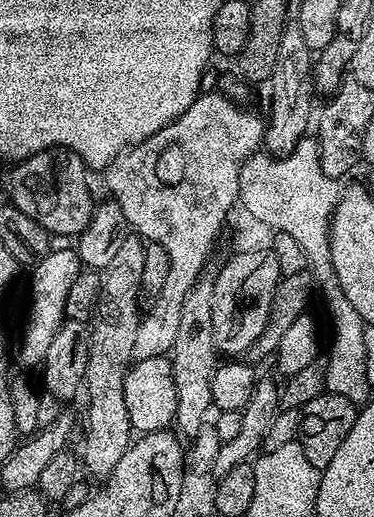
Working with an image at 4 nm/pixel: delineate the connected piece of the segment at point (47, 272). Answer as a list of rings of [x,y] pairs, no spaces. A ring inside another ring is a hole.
[[[55,247],[43,260],[33,265],[34,277],[30,280],[30,313],[26,316],[26,329],[22,332],[22,345],[18,348],[18,360],[22,364],[41,365],[48,354],[48,346],[52,346],[52,338],[56,330],[60,330],[63,320],[67,319],[66,303],[70,300],[70,291],[74,288],[74,279],[78,276],[80,261],[77,251],[73,247]]]

